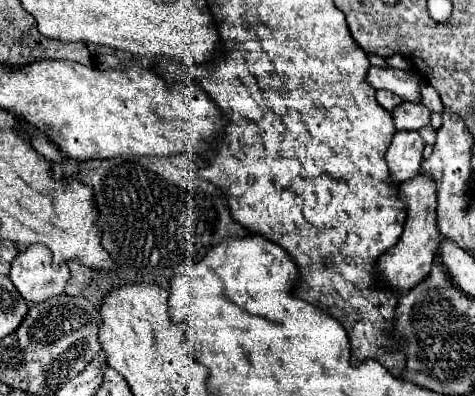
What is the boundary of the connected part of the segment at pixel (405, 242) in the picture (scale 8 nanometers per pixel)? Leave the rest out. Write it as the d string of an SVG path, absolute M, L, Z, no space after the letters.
M419 172L417 176L413 176L413 180L405 180L399 188L407 202L405 230L399 242L393 248L389 248L385 256L379 258L377 272L381 282L389 284L391 290L403 294L409 292L409 288L415 288L429 274L429 268L441 244L441 236L437 232L437 184L433 184L429 176L421 176Z

